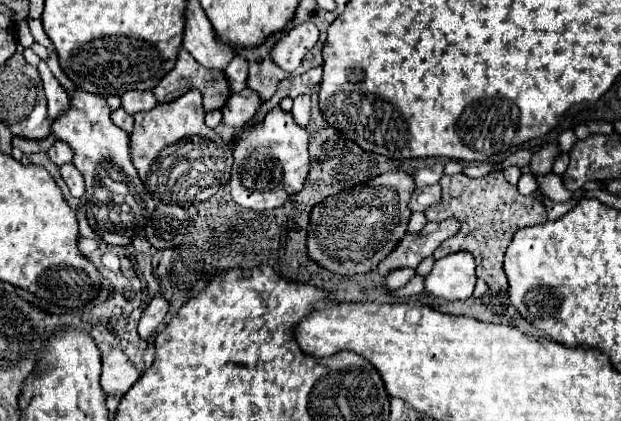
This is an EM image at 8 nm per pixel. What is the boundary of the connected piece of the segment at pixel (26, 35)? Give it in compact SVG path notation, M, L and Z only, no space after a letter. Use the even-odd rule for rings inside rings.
M25 19L17 23L17 41L19 41L23 47L31 47L31 45L33 45L33 37L31 37L31 33L29 33L29 25L27 25Z

